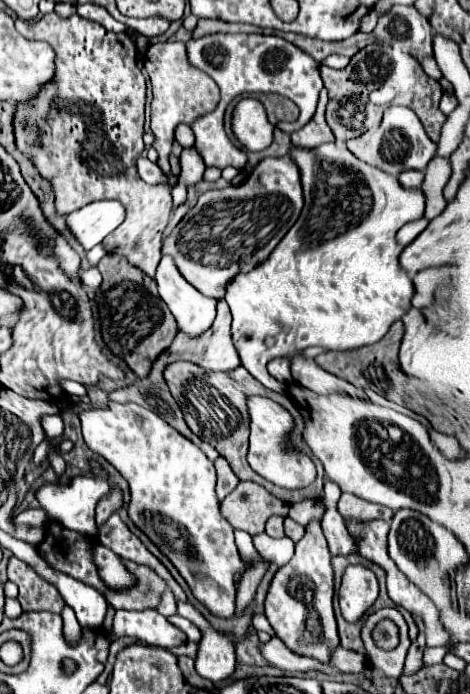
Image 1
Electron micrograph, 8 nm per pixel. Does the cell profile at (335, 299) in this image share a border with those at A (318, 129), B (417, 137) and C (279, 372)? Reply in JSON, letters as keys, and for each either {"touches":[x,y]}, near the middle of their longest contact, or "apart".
{"A":{"touches":[314,148]},"B":{"touches":[366,162]},"C":{"touches":[277,379]}}

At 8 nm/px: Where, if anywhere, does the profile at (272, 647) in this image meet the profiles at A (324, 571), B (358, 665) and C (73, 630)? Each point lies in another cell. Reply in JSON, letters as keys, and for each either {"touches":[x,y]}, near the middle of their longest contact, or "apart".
{"A":{"touches":[300,654]},"B":{"touches":[334,668]},"C":"apart"}

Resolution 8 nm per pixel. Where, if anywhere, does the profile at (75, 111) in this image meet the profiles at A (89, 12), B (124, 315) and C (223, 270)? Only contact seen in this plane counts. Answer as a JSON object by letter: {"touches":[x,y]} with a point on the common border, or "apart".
{"A":{"touches":[100,24]},"B":{"touches":[124,259]},"C":{"touches":[160,247]}}

